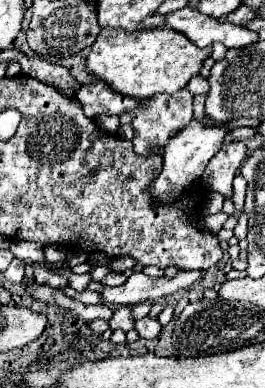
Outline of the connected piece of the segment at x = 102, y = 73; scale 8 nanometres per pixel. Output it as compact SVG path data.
M168 27L142 29L138 33L102 29L86 59L86 69L98 81L108 81L108 87L116 89L116 93L136 99L150 99L158 93L176 93L178 89L184 89L186 83L198 75L202 61L210 53L210 47L198 49L186 35Z

